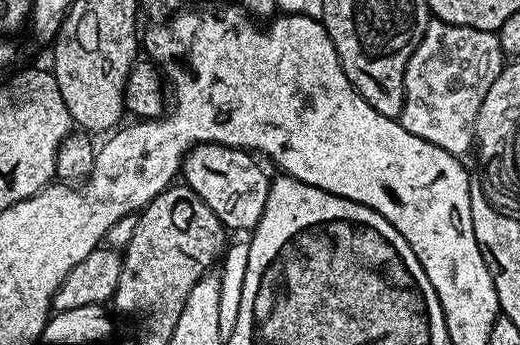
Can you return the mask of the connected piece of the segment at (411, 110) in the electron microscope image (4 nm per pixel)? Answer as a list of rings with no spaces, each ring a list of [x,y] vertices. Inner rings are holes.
[[[431,20],[424,31],[424,39],[420,39],[412,59],[408,59],[404,75],[404,107],[400,118],[404,131],[420,135],[420,139],[428,139],[428,143],[436,143],[436,147],[444,147],[444,151],[455,155],[463,155],[469,149],[471,152],[476,145],[474,128],[480,115],[480,103],[484,103],[488,87],[496,83],[496,75],[500,75],[503,64],[504,54],[497,32]]]

